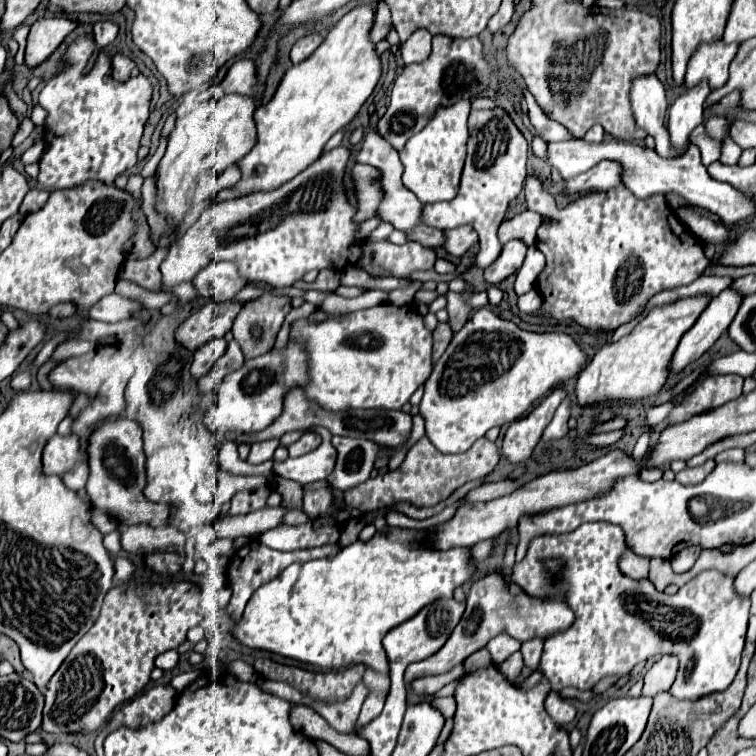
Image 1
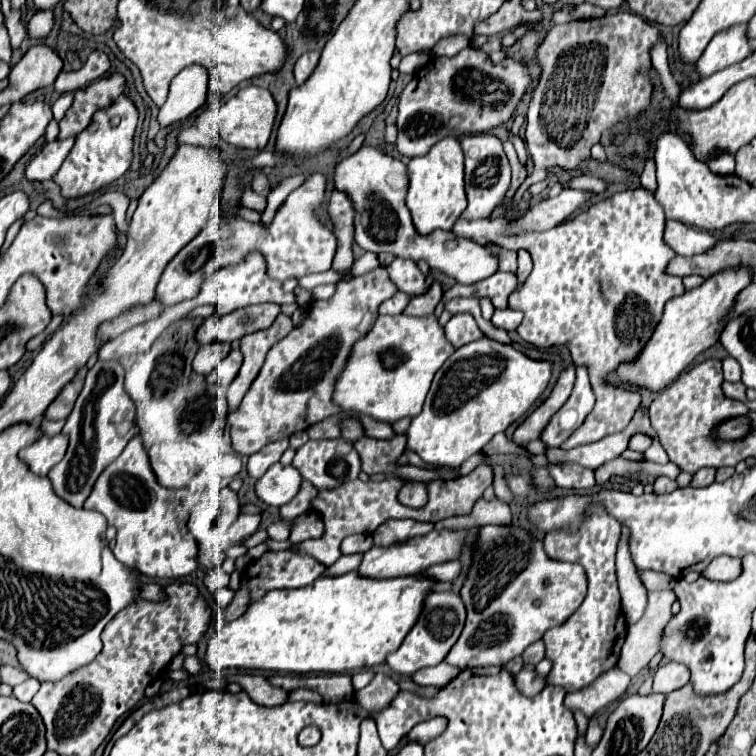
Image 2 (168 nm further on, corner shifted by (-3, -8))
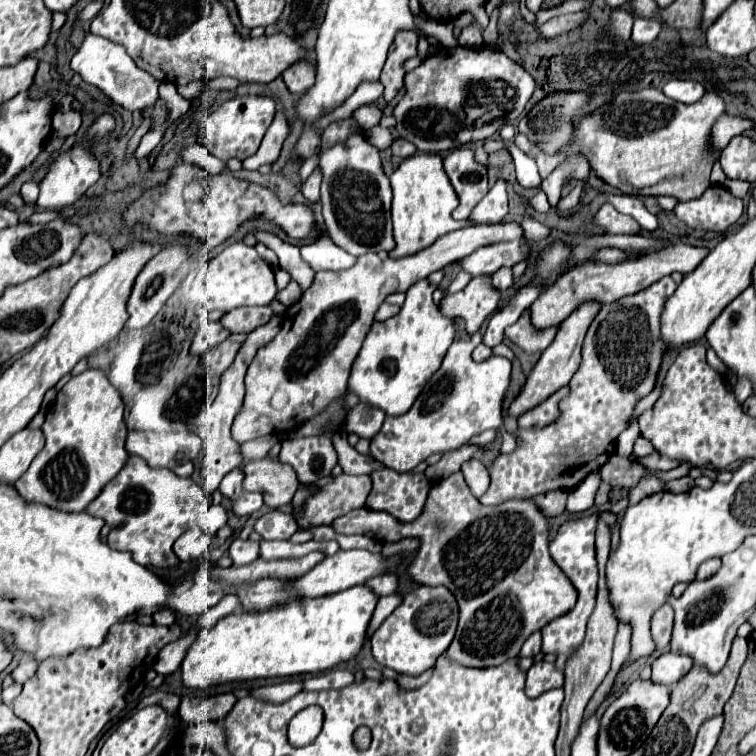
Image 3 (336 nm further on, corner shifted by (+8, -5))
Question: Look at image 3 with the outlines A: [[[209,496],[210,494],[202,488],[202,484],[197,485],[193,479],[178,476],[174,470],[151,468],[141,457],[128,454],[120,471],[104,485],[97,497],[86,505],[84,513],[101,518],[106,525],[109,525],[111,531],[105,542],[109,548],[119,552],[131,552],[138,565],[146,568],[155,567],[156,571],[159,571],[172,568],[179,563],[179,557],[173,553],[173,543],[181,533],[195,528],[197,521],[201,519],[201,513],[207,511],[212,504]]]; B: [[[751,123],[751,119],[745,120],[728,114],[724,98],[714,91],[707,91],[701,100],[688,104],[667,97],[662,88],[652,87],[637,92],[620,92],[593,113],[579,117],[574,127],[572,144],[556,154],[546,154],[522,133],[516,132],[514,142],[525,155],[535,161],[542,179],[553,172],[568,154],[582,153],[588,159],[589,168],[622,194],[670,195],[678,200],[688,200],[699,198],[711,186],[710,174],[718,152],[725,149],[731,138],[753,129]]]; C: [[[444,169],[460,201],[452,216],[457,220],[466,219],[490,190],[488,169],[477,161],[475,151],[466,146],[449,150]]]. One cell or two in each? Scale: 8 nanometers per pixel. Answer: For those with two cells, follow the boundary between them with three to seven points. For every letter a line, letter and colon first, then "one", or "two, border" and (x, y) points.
A: one
B: two, border (726, 113), (720, 116), (712, 126), (711, 142), (718, 151)
C: one

